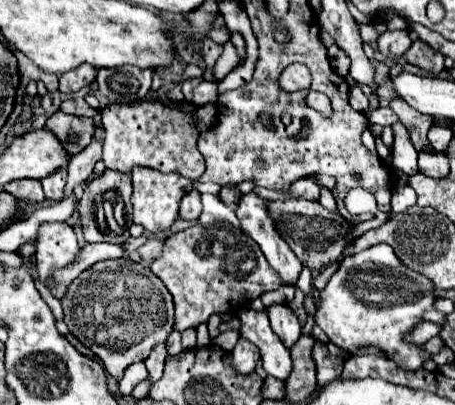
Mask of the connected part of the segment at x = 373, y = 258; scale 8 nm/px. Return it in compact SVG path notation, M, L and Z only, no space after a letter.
M378 244L342 260L320 294L322 302L316 310L316 324L338 348L360 356L384 356L406 370L420 370L430 358L420 346L404 342L404 334L422 322L422 312L434 308L434 284L426 276L406 268L390 246Z

